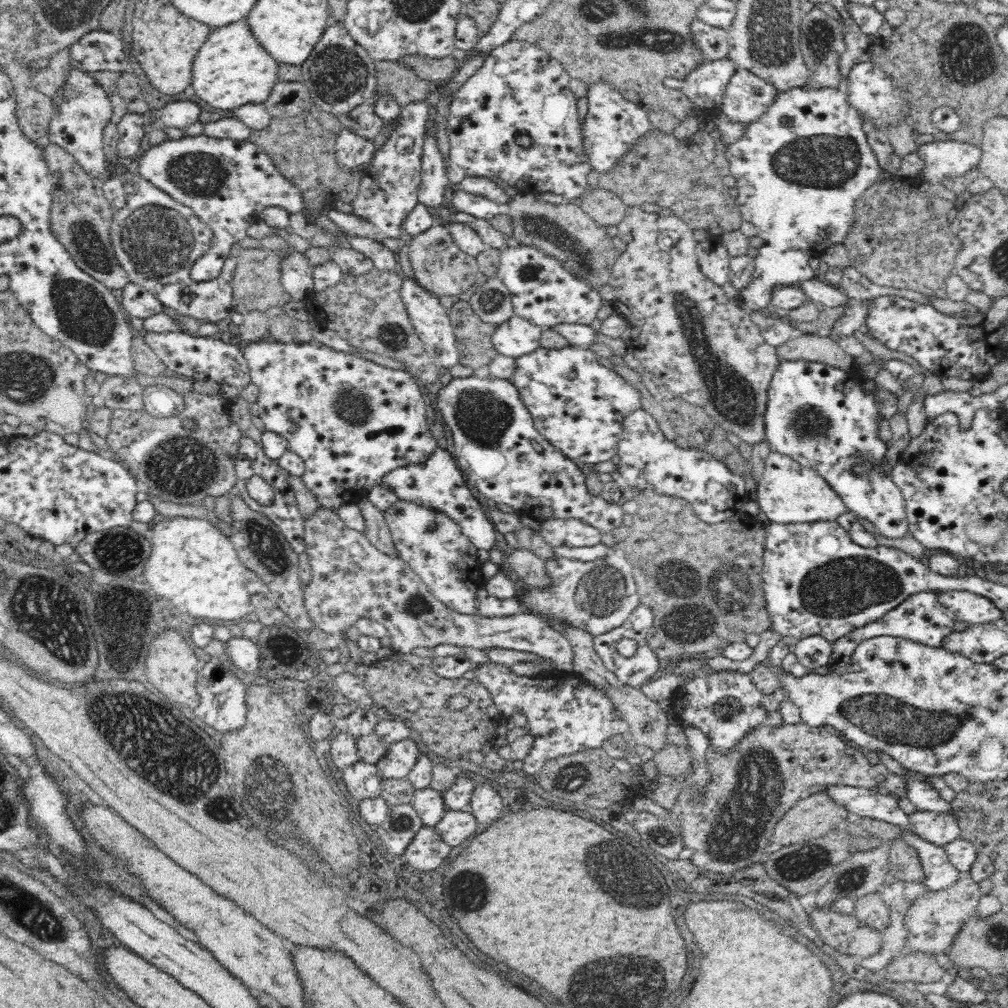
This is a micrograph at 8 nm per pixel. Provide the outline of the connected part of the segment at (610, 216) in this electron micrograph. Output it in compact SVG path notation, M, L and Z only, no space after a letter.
M592 188L576 200L580 208L597 224L618 226L626 216L628 206L612 191Z

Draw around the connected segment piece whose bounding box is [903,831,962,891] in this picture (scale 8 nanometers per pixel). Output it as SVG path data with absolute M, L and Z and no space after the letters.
M910 831L905 832L903 839L917 850L925 872L924 883L929 889L938 891L951 887L962 876L958 869L949 862L943 846L929 843Z

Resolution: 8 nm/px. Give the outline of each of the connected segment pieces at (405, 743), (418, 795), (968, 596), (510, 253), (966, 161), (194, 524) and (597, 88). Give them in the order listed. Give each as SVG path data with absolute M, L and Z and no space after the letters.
M411 738L404 739L389 743L389 749L376 766L384 779L406 778L421 754L416 741Z
M431 786L422 790L414 790L410 803L417 812L421 824L427 827L436 826L447 811L443 793L434 790Z
M950 591L937 593L938 602L941 602L957 620L980 625L1002 618L1001 611L989 598L968 592Z
M513 243L511 246L502 248L498 254L496 277L510 291L515 314L541 328L564 323L589 325L596 318L596 314L602 306L602 297L600 297L598 289L592 287L588 280L577 278L576 275L567 271L560 261L550 255L544 255L536 247Z
M935 141L917 148L924 160L921 170L926 181L940 183L944 178L963 176L972 168L978 168L981 149L960 141Z
M175 517L172 520L162 520L154 526L154 538L152 538L152 554L150 560L142 564L145 569L150 586L154 586L154 592L166 600L170 600L178 610L194 616L194 618L208 618L208 620L238 620L248 614L251 594L246 592L246 578L244 578L244 566L240 564L234 546L230 540L210 522L208 519Z
M607 80L589 85L587 98L588 113L583 119L582 126L584 150L590 159L591 168L599 173L605 173L612 170L638 141L649 135L654 127L648 119L648 112L636 102L629 101Z

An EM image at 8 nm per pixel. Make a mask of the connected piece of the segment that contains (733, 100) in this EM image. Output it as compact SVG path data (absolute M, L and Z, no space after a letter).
M738 68L729 80L718 107L730 118L730 122L750 124L767 112L779 92L763 77Z

